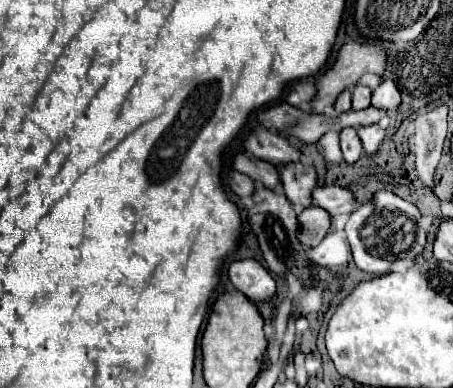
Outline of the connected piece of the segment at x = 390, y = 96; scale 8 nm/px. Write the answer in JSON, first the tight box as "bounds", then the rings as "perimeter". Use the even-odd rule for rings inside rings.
{"bounds":[371,81,401,111],"perimeter":[[[383,81],[371,97],[371,105],[381,111],[395,111],[401,105],[401,93],[393,81]]]}

